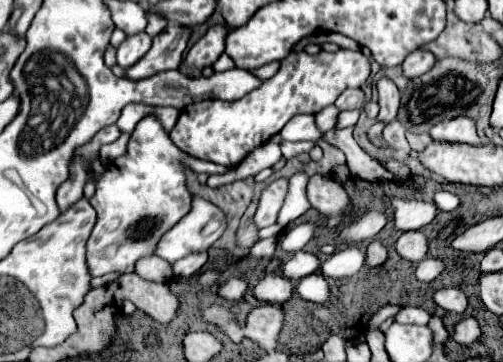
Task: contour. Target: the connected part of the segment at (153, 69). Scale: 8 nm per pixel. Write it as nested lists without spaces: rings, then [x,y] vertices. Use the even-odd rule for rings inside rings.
[[[169,23],[169,27],[165,27],[159,35],[153,37],[153,47],[147,51],[147,55],[127,69],[127,79],[137,81],[161,71],[177,69],[183,59],[183,51],[187,49],[189,37],[191,37],[189,27]]]

